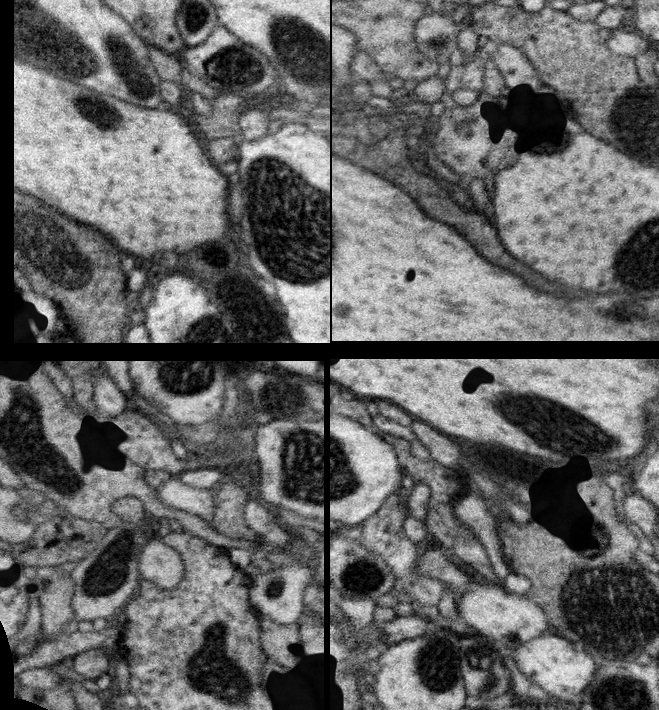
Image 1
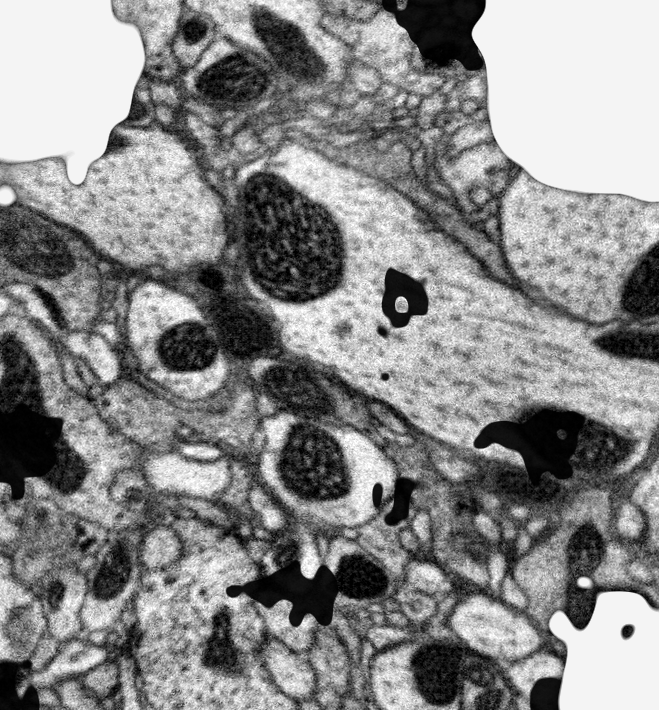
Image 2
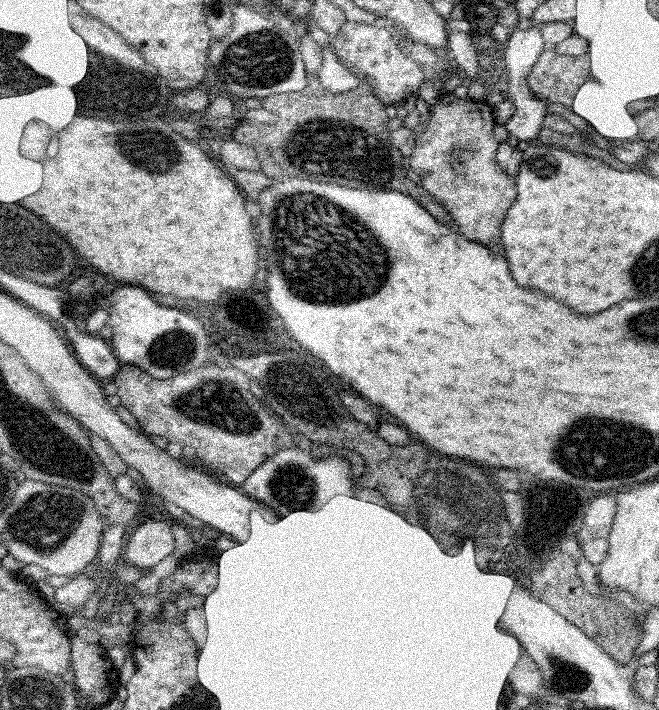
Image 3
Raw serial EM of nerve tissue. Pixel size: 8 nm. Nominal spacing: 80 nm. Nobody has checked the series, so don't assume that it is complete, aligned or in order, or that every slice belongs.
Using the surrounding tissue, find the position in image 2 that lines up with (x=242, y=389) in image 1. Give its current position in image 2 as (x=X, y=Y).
(x=247, y=374)

